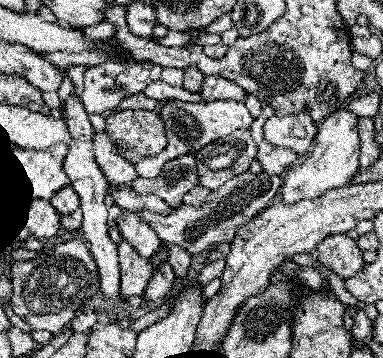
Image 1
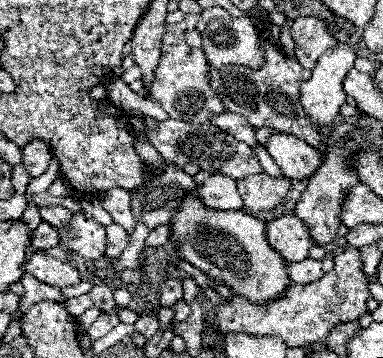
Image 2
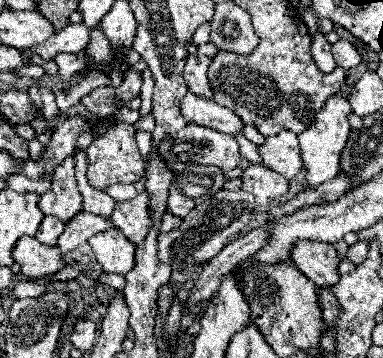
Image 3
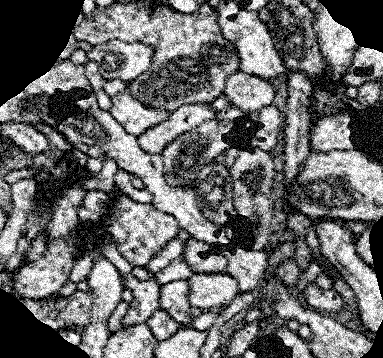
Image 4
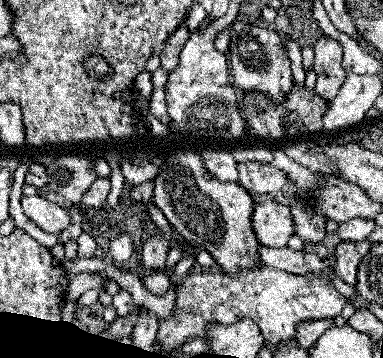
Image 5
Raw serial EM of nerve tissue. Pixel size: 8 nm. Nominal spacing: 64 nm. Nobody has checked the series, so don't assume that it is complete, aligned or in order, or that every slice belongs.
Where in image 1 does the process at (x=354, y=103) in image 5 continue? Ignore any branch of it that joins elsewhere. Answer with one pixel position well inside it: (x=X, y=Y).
(x=334, y=154)

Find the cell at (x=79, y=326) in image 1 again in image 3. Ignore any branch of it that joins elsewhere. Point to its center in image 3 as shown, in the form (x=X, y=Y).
(x=84, y=337)

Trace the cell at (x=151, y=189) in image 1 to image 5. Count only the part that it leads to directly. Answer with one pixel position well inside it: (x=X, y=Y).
(x=100, y=189)

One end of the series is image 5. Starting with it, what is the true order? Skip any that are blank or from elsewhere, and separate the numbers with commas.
5, 2, 4, 3, 1

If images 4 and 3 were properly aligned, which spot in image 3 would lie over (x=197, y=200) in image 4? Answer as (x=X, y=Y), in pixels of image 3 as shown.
(x=171, y=182)

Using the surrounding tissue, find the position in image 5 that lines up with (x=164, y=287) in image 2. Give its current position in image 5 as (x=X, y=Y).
(x=146, y=249)

